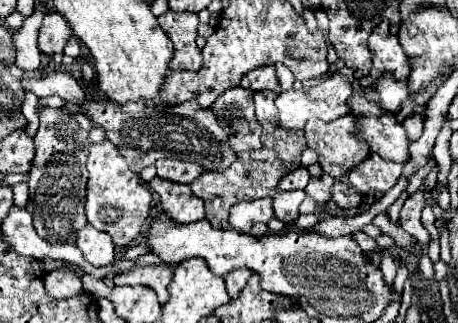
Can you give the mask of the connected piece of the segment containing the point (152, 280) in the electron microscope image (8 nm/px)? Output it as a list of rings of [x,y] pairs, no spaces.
[[[135,266],[133,270],[119,272],[113,278],[113,282],[115,286],[137,286],[137,284],[149,286],[157,294],[157,300],[165,304],[169,298],[167,286],[171,278],[173,278],[173,270],[167,266]]]

